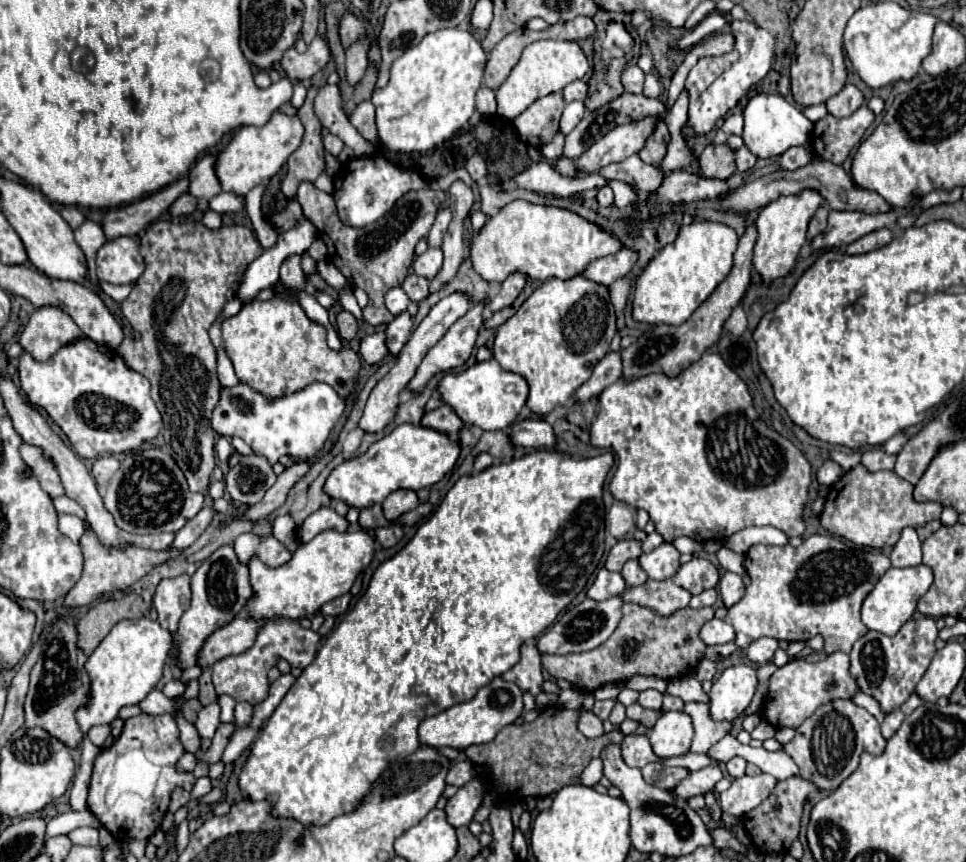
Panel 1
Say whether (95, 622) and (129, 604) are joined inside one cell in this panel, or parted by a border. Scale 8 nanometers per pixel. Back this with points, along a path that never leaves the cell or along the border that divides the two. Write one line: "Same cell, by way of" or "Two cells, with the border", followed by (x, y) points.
Same cell, by way of (111, 609)

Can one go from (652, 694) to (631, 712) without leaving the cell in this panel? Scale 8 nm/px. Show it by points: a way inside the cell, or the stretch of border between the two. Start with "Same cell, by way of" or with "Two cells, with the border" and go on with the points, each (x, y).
Two cells, with the border (638, 702), (640, 705), (642, 705), (642, 707), (647, 707), (648, 709), (661, 710)

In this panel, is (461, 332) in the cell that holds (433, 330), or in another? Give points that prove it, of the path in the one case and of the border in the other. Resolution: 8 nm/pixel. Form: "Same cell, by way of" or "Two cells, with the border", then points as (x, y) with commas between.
Two cells, with the border (418, 367), (428, 354), (428, 351), (438, 344), (438, 341), (448, 333), (450, 327), (453, 327), (454, 323), (460, 317), (463, 317), (473, 304)

